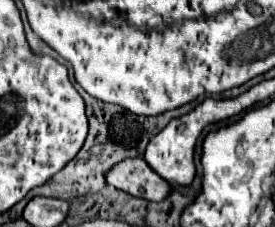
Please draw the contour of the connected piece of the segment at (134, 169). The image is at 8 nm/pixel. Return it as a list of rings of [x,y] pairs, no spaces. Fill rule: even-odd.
[[[144,159],[120,161],[104,173],[104,179],[116,189],[148,201],[162,201],[170,191],[170,183],[160,179]]]

